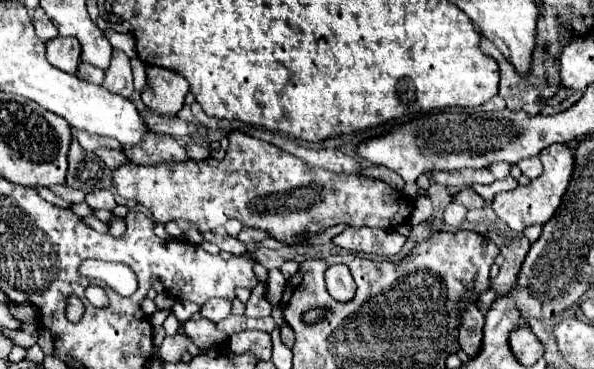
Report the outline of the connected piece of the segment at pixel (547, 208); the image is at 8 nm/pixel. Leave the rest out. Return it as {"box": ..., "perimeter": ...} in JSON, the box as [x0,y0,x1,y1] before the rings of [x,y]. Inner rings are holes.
{"box":[492,144,572,232],"perimeter":[[[552,144],[550,148],[542,150],[538,154],[544,170],[538,178],[530,180],[530,186],[518,186],[510,192],[500,192],[494,196],[492,200],[492,208],[494,212],[512,228],[522,232],[524,228],[528,228],[530,224],[546,224],[550,220],[550,216],[554,214],[554,210],[558,208],[562,194],[566,192],[566,184],[570,180],[570,172],[572,172],[572,150],[566,144]]]}

